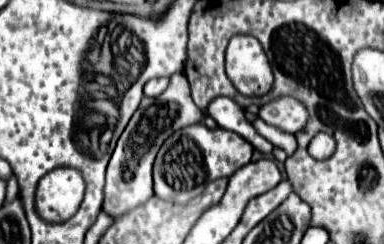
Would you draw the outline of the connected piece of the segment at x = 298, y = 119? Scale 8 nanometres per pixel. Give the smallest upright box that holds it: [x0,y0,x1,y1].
[258,96,308,134]

